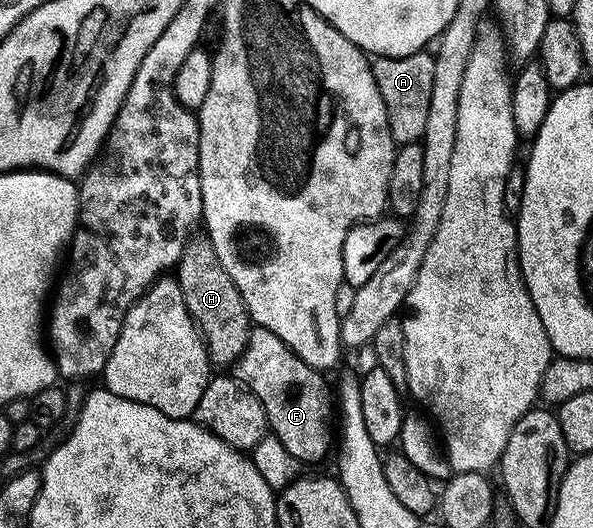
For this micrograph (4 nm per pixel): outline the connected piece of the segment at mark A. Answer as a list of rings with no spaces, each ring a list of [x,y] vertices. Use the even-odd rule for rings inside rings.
[[[420,51],[404,57],[375,57],[371,61],[371,70],[377,91],[381,91],[381,99],[385,103],[389,131],[396,146],[422,142],[425,123],[429,120],[429,103],[433,99],[434,56]]]

